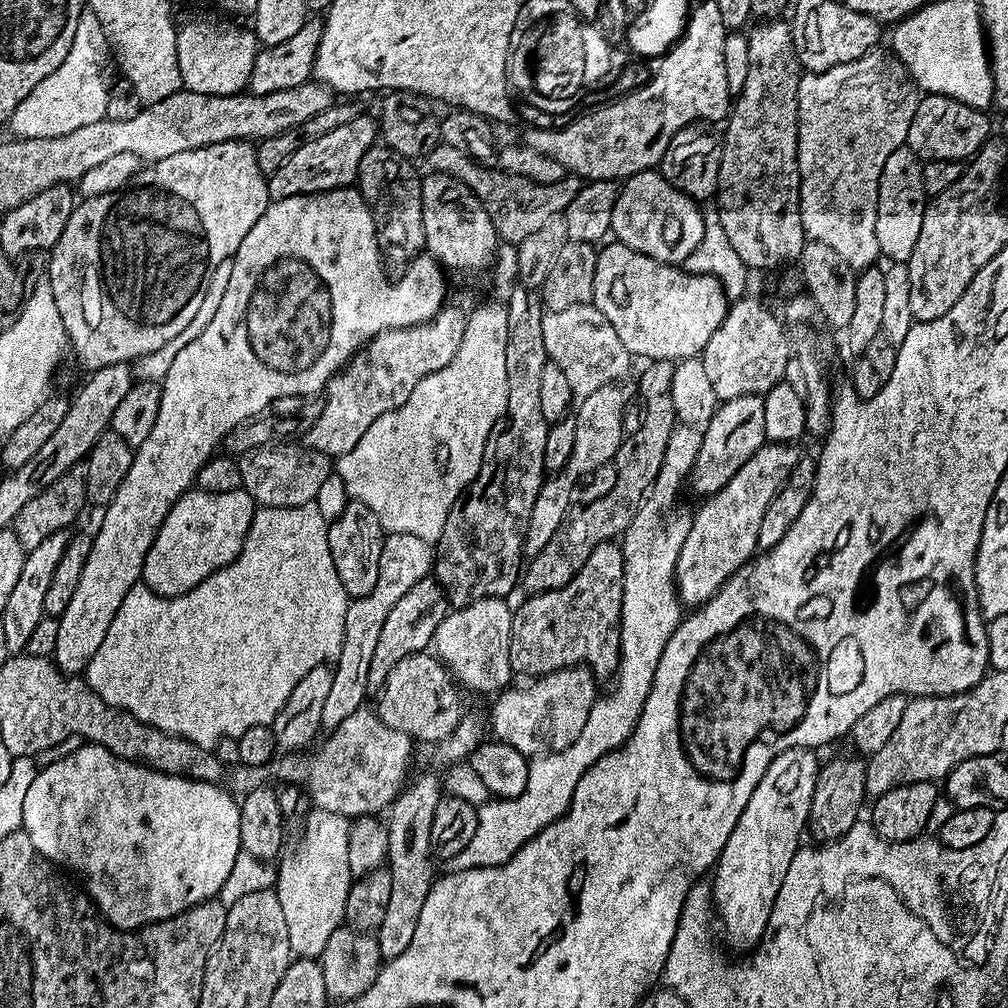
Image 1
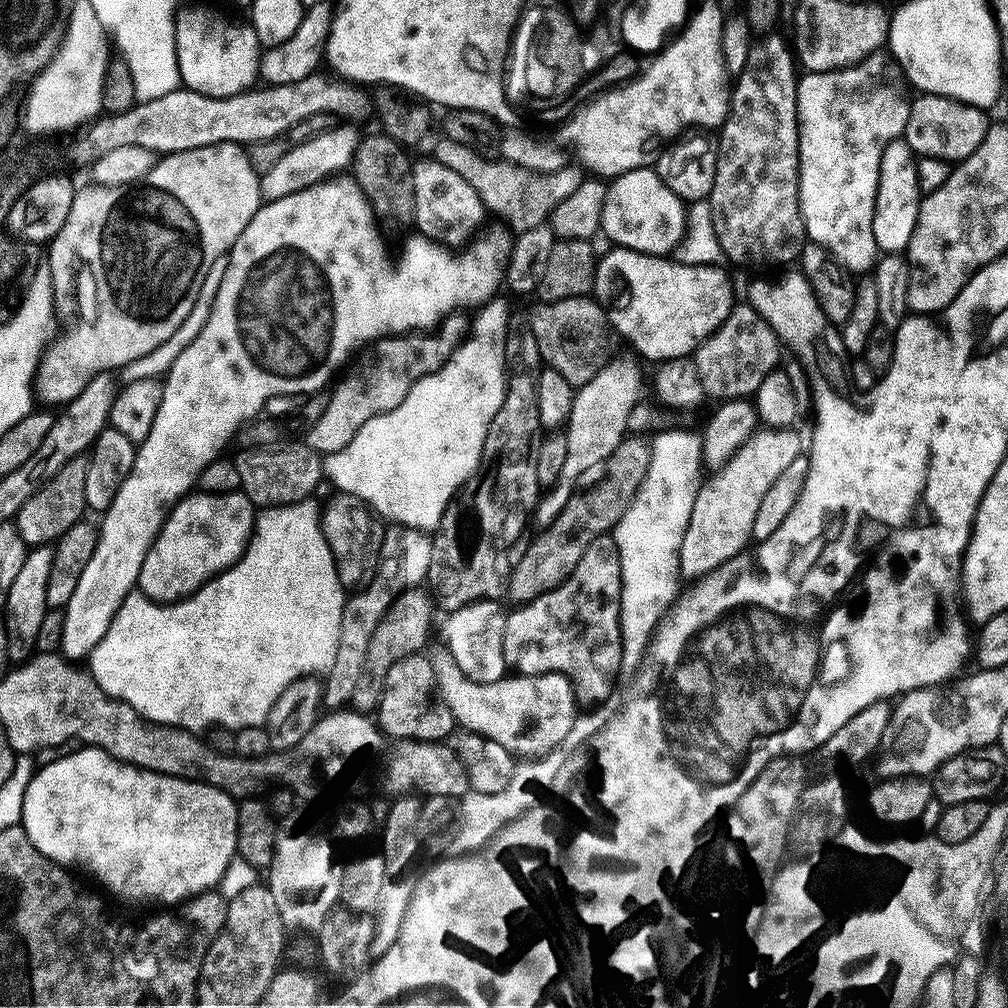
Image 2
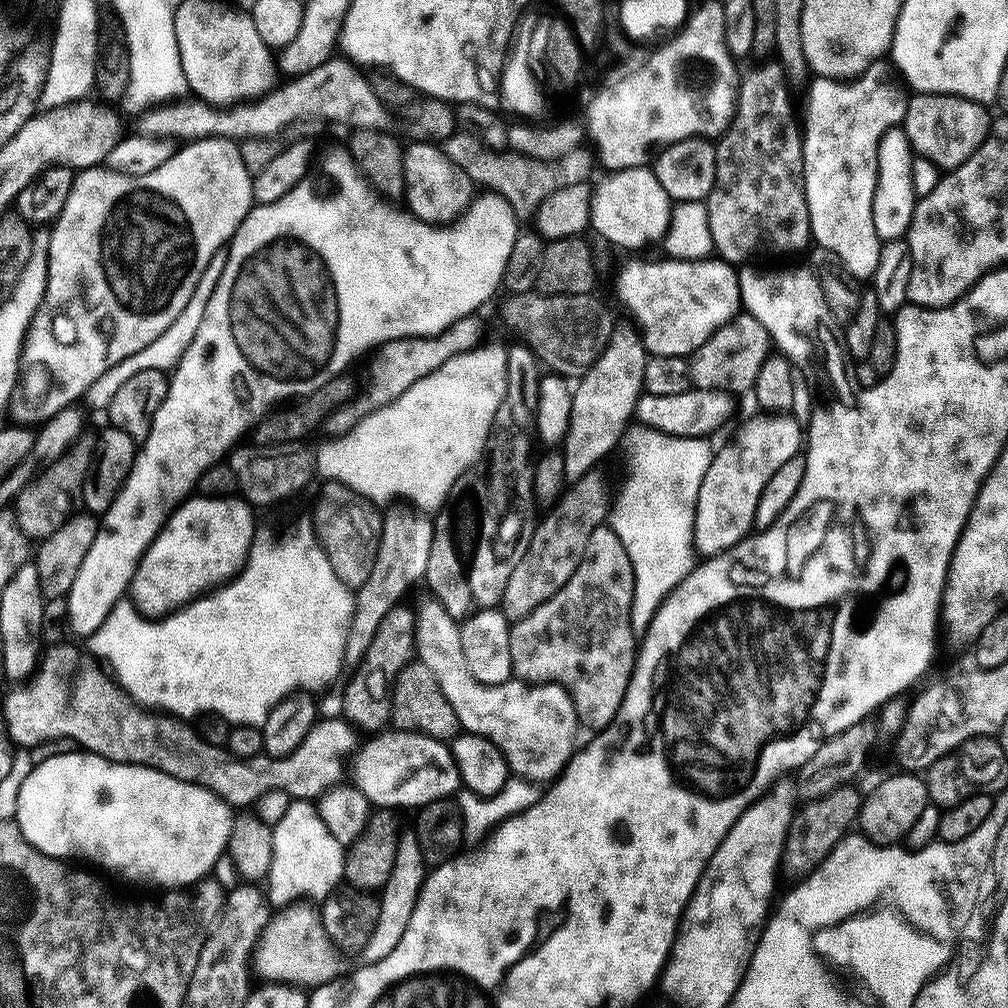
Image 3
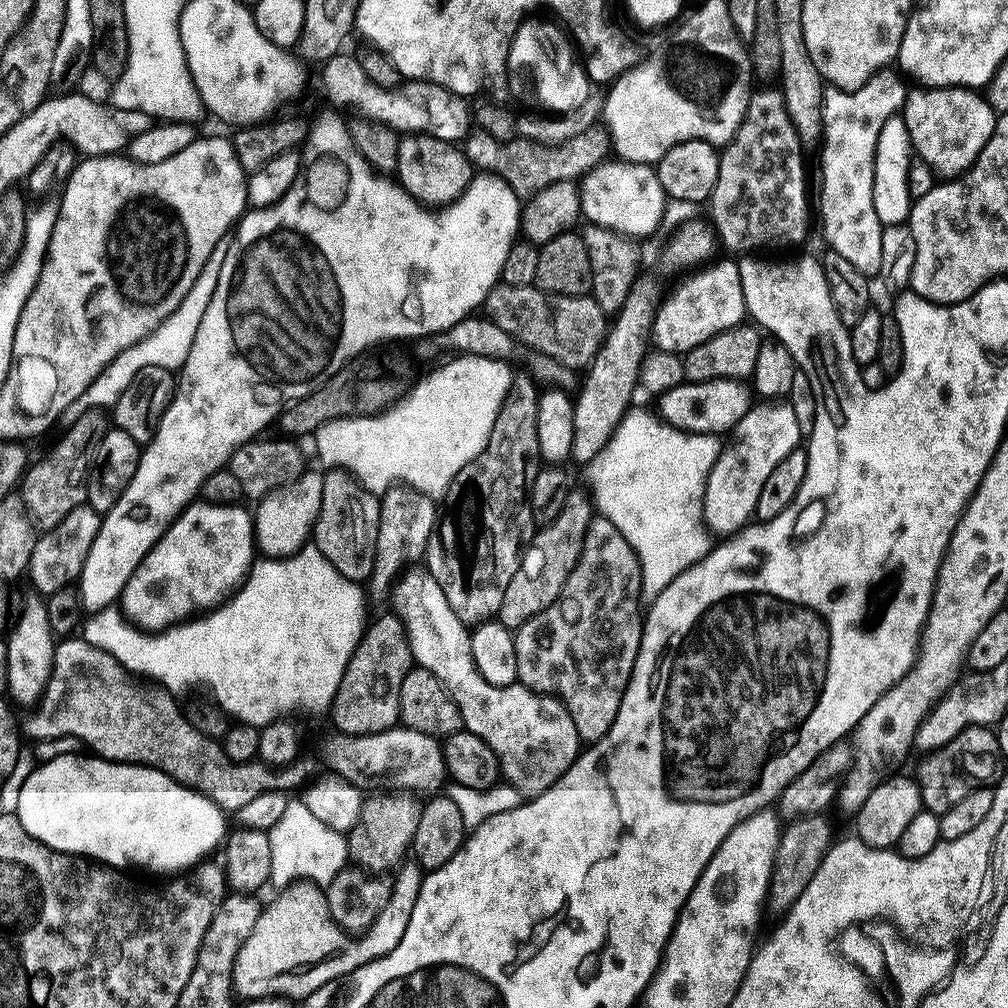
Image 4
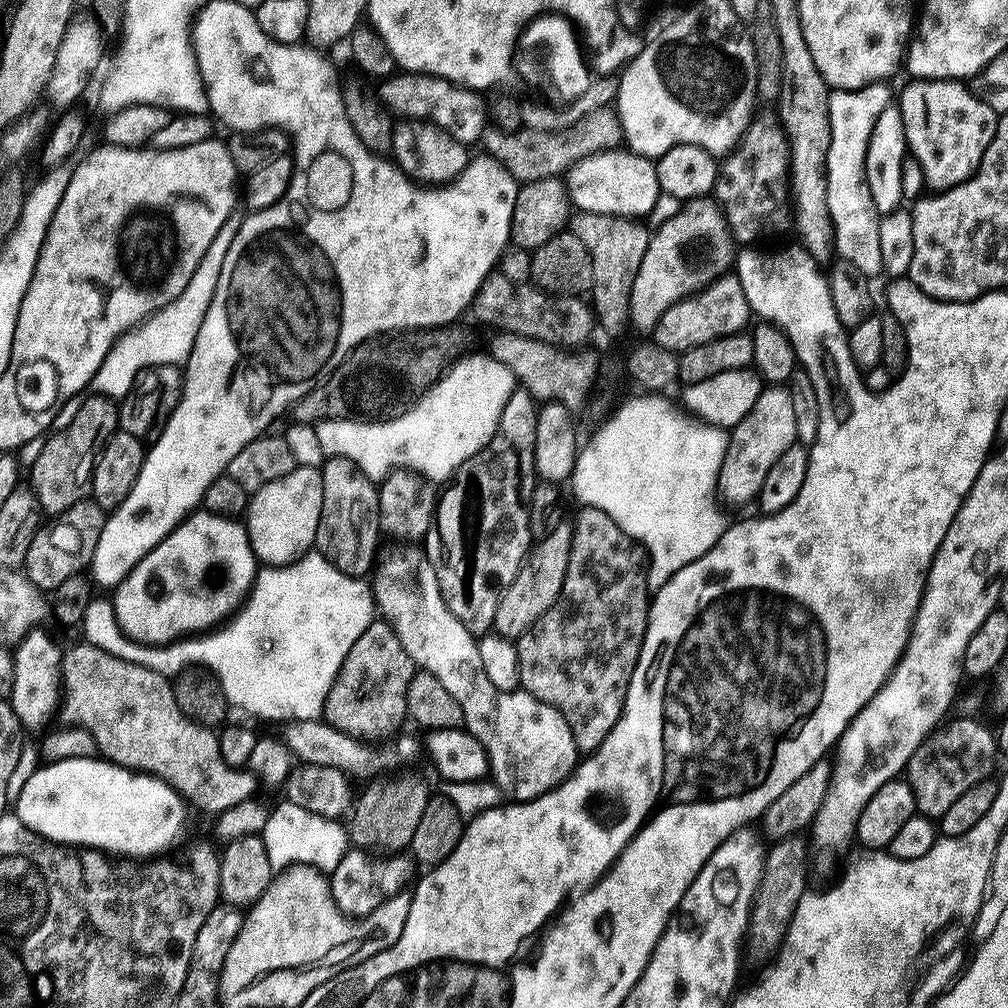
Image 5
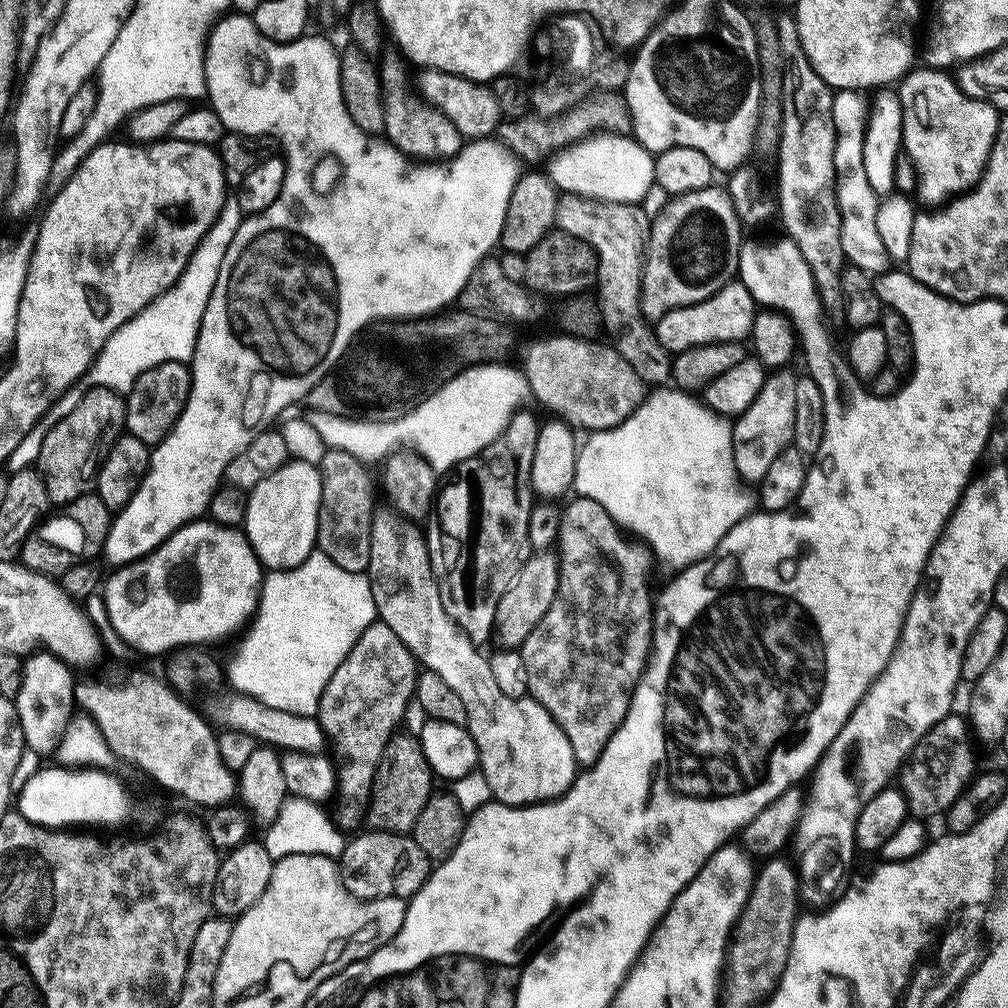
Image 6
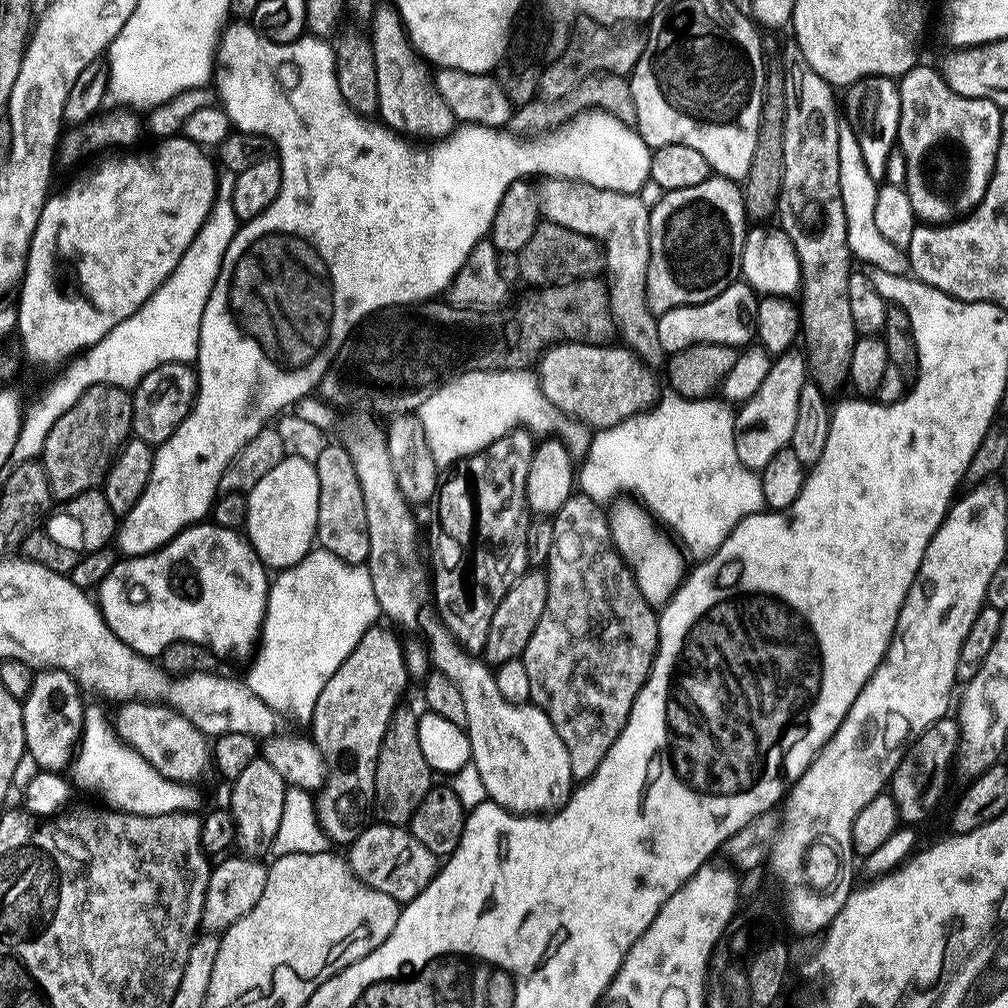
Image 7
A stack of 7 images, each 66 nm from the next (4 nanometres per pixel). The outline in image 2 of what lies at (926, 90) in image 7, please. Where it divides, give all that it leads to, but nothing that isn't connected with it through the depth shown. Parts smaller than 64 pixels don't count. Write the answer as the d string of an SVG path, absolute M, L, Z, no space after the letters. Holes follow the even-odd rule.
M920 94L917 97L912 100L912 109L903 134L903 139L907 140L913 153L921 157L959 162L978 150L982 138L986 138L990 123L989 117L984 117L987 116L985 109L963 104L961 100L951 100L948 96Z

